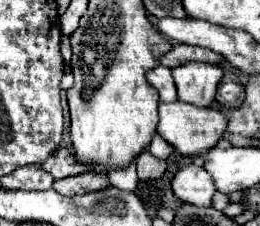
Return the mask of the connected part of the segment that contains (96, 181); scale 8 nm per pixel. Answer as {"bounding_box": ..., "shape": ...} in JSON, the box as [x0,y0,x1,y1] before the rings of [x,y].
{"bounding_box":[54,172,112,196],"shape":[[[84,172],[78,176],[70,176],[70,178],[60,178],[54,182],[54,190],[60,192],[62,196],[76,196],[76,194],[88,194],[88,192],[96,192],[102,188],[112,186],[108,176],[94,176],[94,172]]]}

